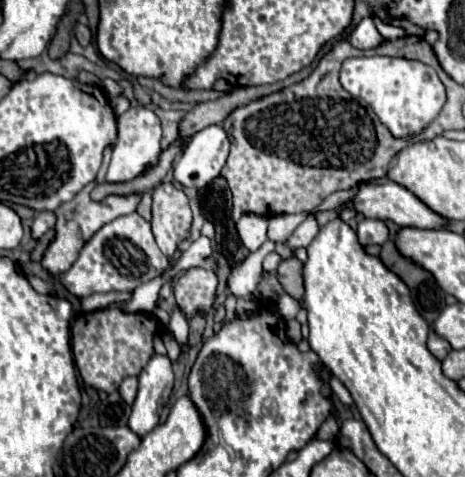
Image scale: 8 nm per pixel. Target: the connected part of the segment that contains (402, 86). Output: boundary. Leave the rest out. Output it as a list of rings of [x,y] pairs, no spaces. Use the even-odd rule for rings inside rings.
[[[348,58],[342,64],[340,82],[346,92],[350,92],[352,96],[360,96],[372,106],[380,122],[390,130],[394,138],[412,138],[420,134],[438,116],[447,99],[444,84],[440,82],[434,68],[404,58]]]

